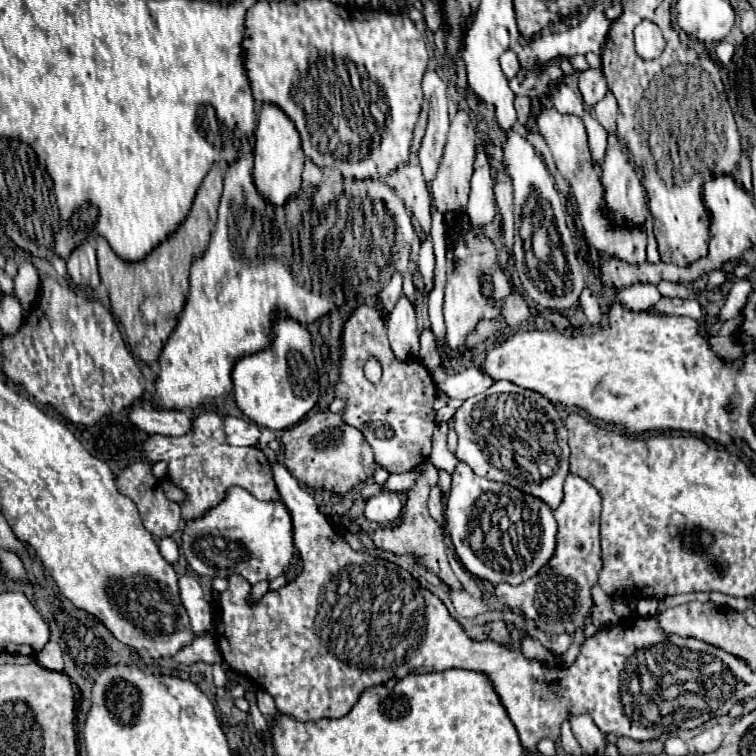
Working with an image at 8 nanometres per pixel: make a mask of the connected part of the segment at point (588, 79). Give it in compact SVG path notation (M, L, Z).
M585 69L579 73L579 91L587 107L593 107L607 93L607 83L601 69Z

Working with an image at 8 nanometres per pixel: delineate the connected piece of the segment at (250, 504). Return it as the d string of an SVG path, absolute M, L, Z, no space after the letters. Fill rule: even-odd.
M229 487L225 493L225 499L209 507L201 517L191 519L185 523L185 529L181 533L181 549L185 559L189 561L191 569L197 575L209 575L209 577L231 577L233 573L243 575L249 583L259 581L271 581L277 575L283 575L285 569L291 563L293 557L293 531L291 531L291 515L287 507L283 507L281 501L259 501L249 491L241 487Z

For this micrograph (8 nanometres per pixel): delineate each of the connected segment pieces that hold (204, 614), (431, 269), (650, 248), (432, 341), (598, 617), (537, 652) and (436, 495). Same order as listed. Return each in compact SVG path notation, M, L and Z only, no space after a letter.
M183 575L179 577L179 591L181 591L181 601L191 617L191 627L197 635L205 635L213 627L213 613L211 605L203 597L203 589L197 583L195 577Z
M425 235L421 241L417 265L419 265L419 275L423 279L423 285L425 285L425 295L429 295L435 285L435 251L433 251L431 235Z
M647 217L645 233L647 233L647 261L649 261L649 263L657 263L657 261L659 261L659 253L657 253L657 243L655 243L655 237L653 237L651 217Z
M423 329L421 335L419 335L419 340L420 349L418 358L429 372L434 371L441 365L435 335L431 333L431 329Z
M595 585L591 589L591 599L593 599L593 607L591 607L591 621L597 629L607 629L615 623L619 623L619 617L613 613L611 605L607 603L607 595L603 593L603 589L599 585Z
M521 635L521 651L523 651L523 655L527 655L531 659L539 659L543 663L551 663L551 665L557 663L555 655L547 647L543 647L543 643L539 639L535 639L531 635Z
M435 485L431 487L431 495L429 495L429 513L431 517L443 525L443 493L441 487Z

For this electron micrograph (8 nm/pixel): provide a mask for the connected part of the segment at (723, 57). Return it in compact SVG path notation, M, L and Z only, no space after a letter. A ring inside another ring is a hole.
M721 41L721 43L715 45L715 57L717 57L723 65L727 65L727 63L731 61L733 53L735 53L735 47L733 47L731 43L727 43L727 41Z

